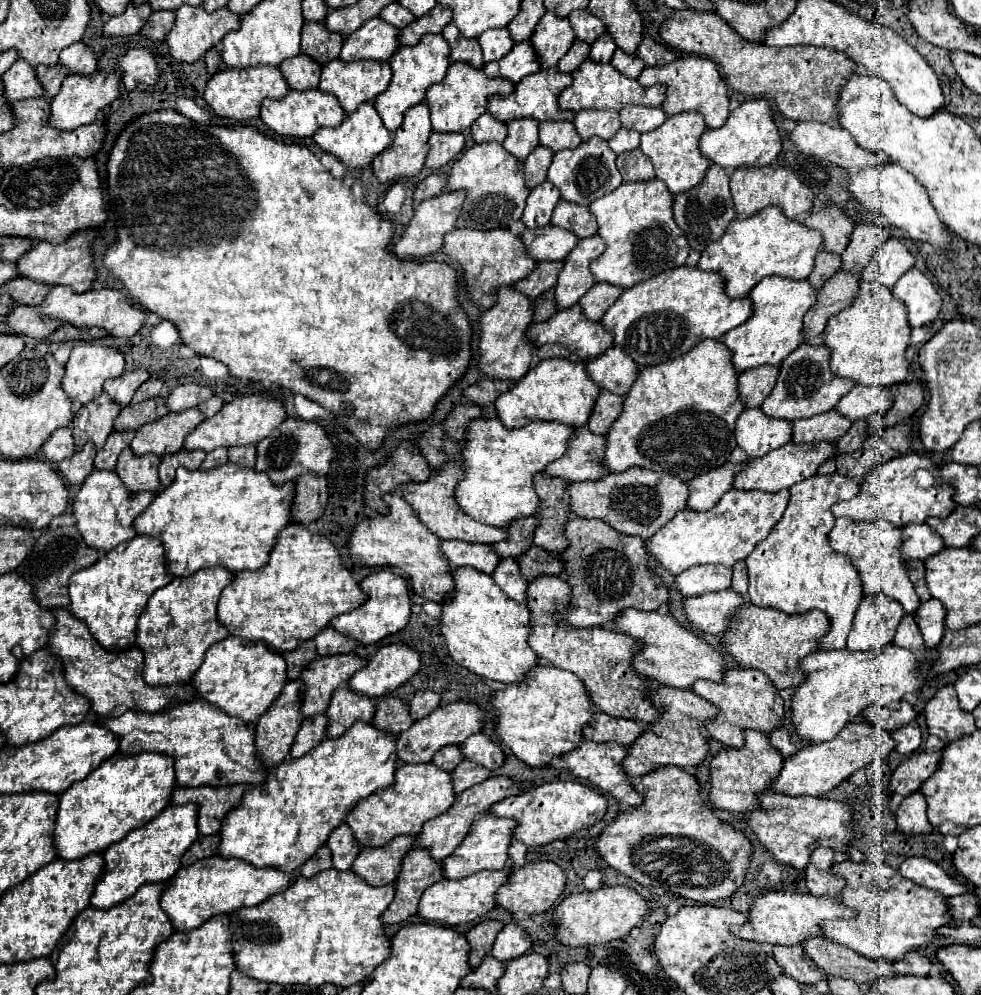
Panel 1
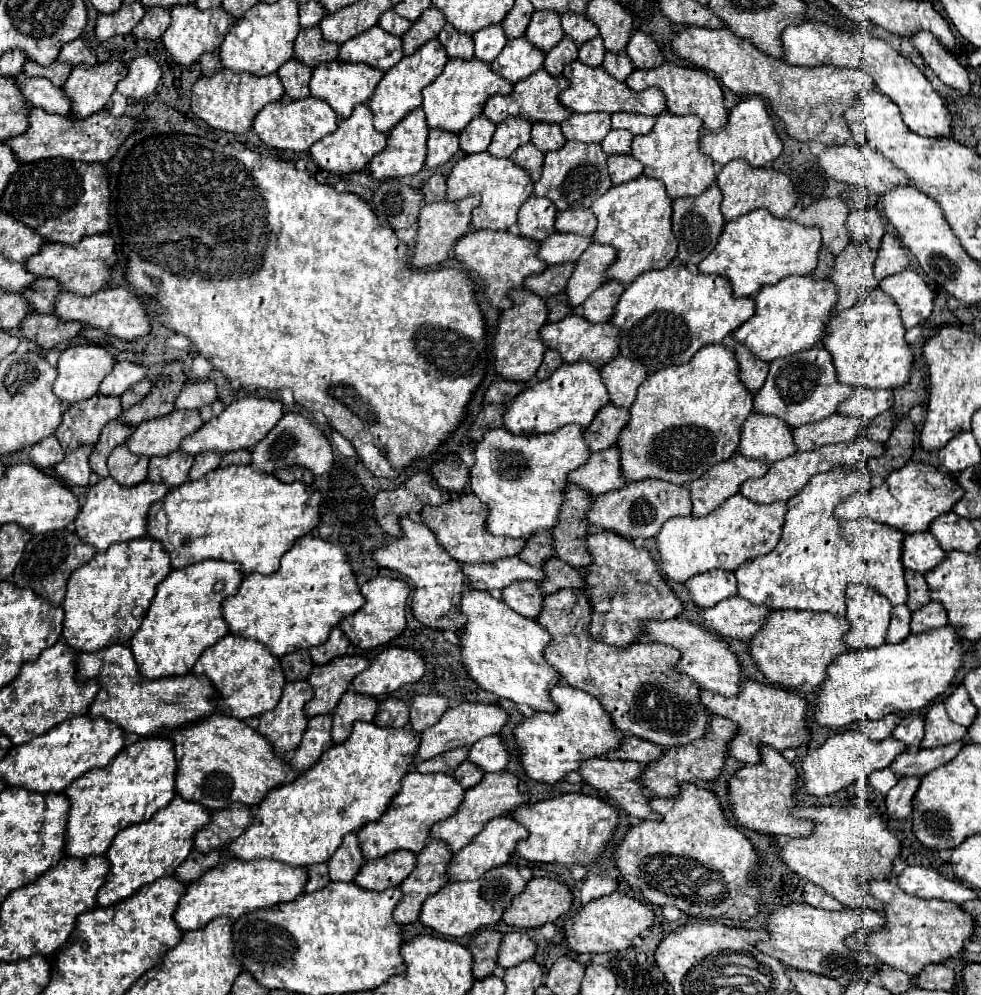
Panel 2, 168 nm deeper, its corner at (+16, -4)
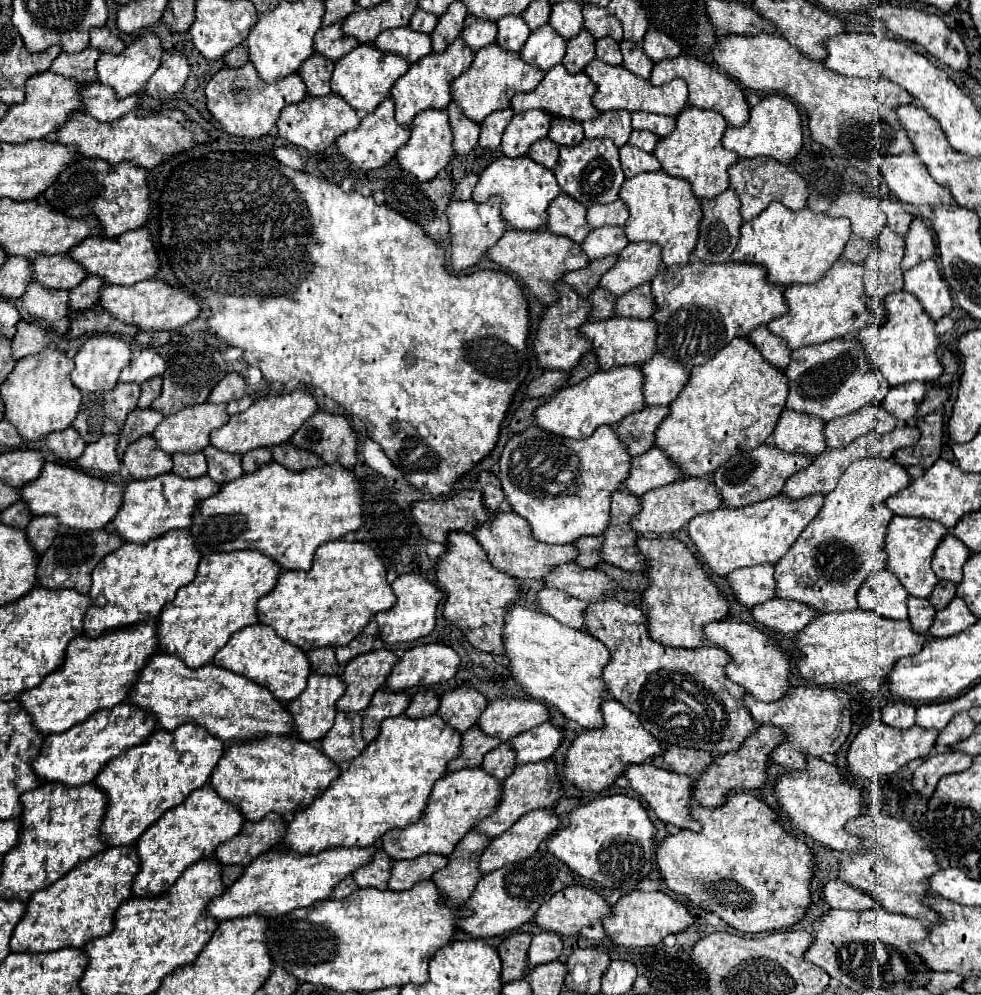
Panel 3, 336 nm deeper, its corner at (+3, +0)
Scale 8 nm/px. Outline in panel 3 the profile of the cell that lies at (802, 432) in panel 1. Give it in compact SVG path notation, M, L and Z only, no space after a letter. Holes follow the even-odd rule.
M867 405L851 415L833 419L825 425L825 441L829 449L841 449L849 445L853 439L877 431L877 433L889 433L899 425L899 421L883 409L883 405Z

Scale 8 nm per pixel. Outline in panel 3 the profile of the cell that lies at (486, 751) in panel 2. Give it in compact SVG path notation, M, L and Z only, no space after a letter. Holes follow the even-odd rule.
M543 723L531 731L525 731L517 737L513 737L509 743L515 749L517 763L531 763L531 761L543 761L549 759L561 745L563 731L561 727L553 723Z

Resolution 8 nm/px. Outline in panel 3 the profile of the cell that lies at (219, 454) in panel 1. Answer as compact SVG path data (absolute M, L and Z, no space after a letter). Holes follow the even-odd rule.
M207 447L205 451L209 471L207 475L217 483L229 483L243 475L241 469L241 455L229 455L225 451L219 451L215 447Z

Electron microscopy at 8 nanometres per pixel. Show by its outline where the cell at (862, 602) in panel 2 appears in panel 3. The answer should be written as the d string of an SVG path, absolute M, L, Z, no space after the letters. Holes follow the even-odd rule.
M877 571L869 575L857 591L861 609L873 611L887 619L907 617L907 591L891 571Z

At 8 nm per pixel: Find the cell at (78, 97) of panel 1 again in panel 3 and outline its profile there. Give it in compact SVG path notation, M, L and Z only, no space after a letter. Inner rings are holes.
M143 33L123 53L117 53L117 55L103 53L99 57L99 61L97 61L97 75L99 75L99 81L103 85L109 85L109 87L115 89L117 97L127 97L127 95L143 91L143 87L147 85L151 75L159 69L161 59L163 59L161 39L157 35L153 35L153 33Z

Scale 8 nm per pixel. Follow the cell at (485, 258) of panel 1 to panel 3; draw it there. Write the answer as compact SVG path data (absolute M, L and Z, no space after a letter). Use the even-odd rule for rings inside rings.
M509 229L495 247L489 249L489 259L499 263L503 271L515 275L523 287L529 289L533 297L537 297L545 305L553 305L557 299L555 283L571 271L585 269L591 261L585 257L579 243L571 241L563 235L553 235L551 231L537 229L537 231L513 231Z

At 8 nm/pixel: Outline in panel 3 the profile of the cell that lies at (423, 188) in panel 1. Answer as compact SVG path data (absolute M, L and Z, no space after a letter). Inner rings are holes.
M467 175L467 177L463 177L463 179L455 185L455 193L453 193L453 197L455 197L455 199L463 199L463 201L471 199L477 181L479 181L479 175Z

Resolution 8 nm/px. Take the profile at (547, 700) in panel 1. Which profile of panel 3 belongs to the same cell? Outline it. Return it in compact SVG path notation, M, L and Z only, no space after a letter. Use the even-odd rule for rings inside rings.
M607 699L603 703L603 717L605 717L605 727L589 729L577 735L565 759L565 771L563 771L565 777L583 791L599 793L611 787L623 775L627 765L651 763L653 757L657 757L659 753L665 753L661 743L649 731L643 729L639 719L625 705L613 699Z

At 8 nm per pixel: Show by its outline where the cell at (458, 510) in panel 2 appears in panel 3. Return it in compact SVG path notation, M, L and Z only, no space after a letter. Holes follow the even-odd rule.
M501 511L493 515L491 521L477 525L475 539L485 549L491 565L495 565L499 571L509 573L517 579L545 579L559 565L573 563L579 555L577 547L573 545L545 545L533 539L533 535L529 533L529 521L525 521L521 515L511 511Z

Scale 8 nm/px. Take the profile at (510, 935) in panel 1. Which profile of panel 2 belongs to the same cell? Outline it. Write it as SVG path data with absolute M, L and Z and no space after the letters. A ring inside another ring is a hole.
M510 931L502 935L502 943L500 943L500 953L498 953L498 965L500 967L512 967L518 965L526 959L530 959L536 951L534 941L518 931Z

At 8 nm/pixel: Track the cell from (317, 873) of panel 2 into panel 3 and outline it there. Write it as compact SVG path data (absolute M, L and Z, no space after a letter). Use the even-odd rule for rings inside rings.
M347 877L347 879L343 879L343 881L335 887L333 897L335 897L335 899L345 899L345 897L349 897L355 889L357 889L357 883L355 883L351 877Z

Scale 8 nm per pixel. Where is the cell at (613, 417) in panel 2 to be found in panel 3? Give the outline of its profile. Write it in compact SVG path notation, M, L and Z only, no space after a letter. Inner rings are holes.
M665 405L645 407L643 411L625 417L617 425L617 433L631 455L641 455L641 453L647 453L651 447L655 447L657 425L667 415L669 415L669 409Z

